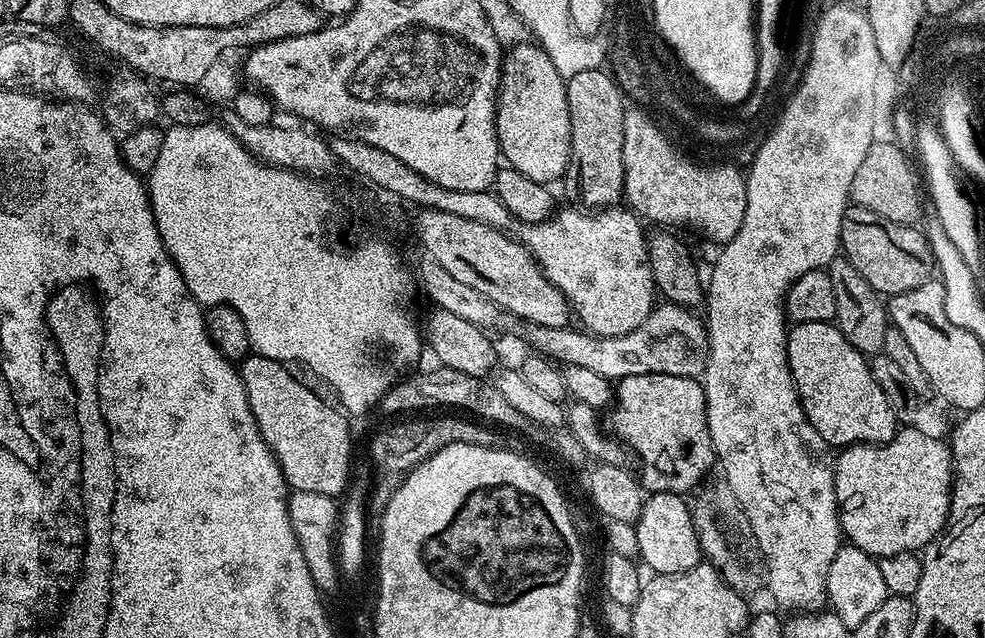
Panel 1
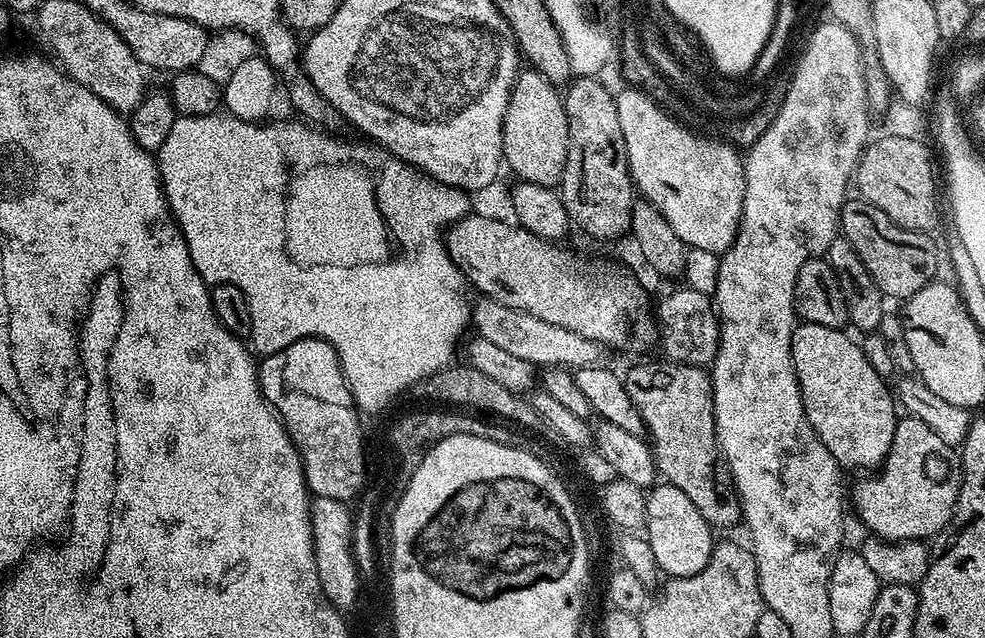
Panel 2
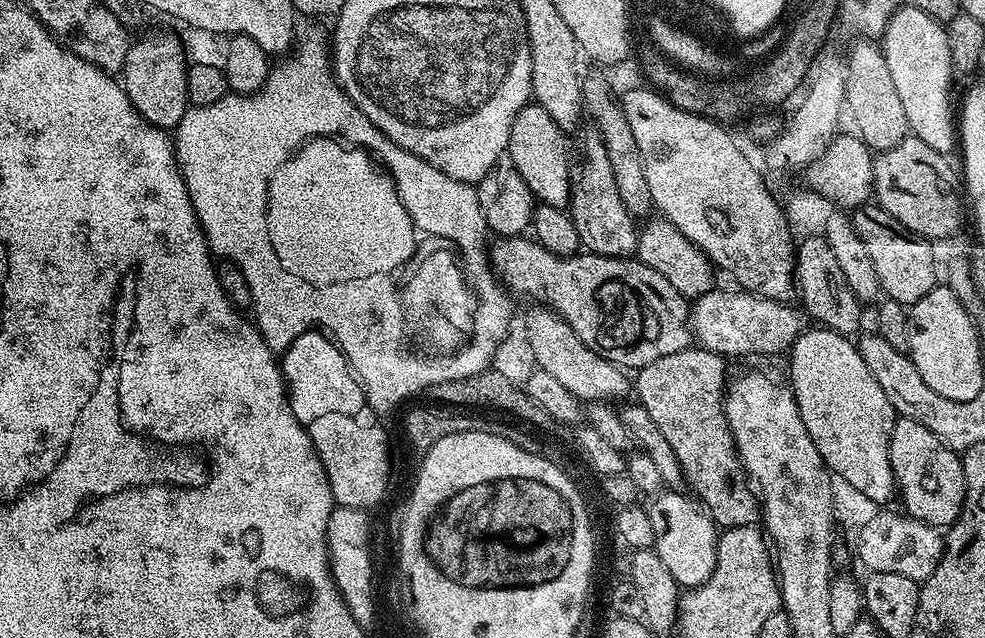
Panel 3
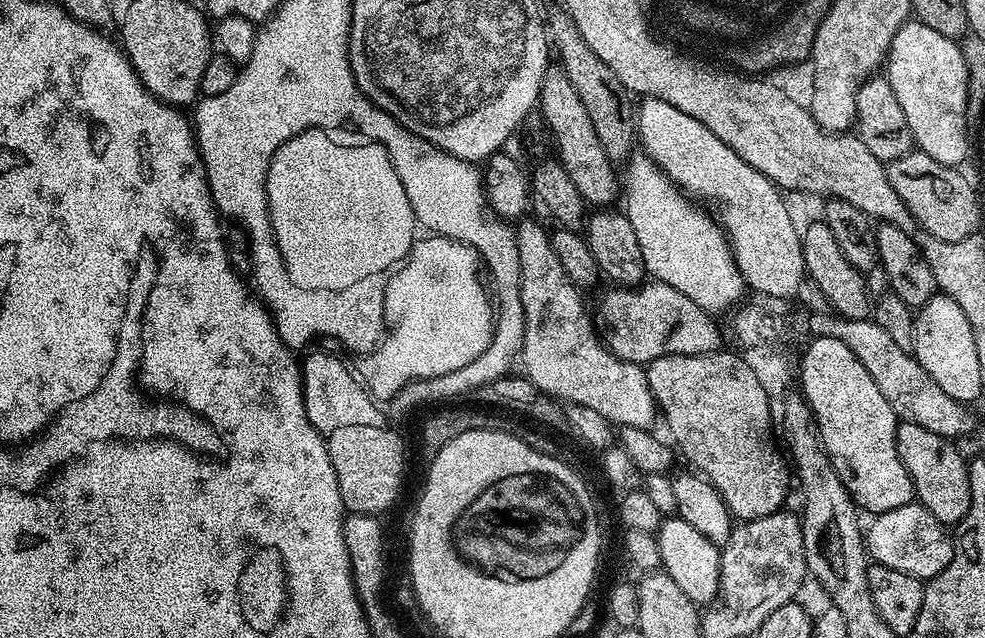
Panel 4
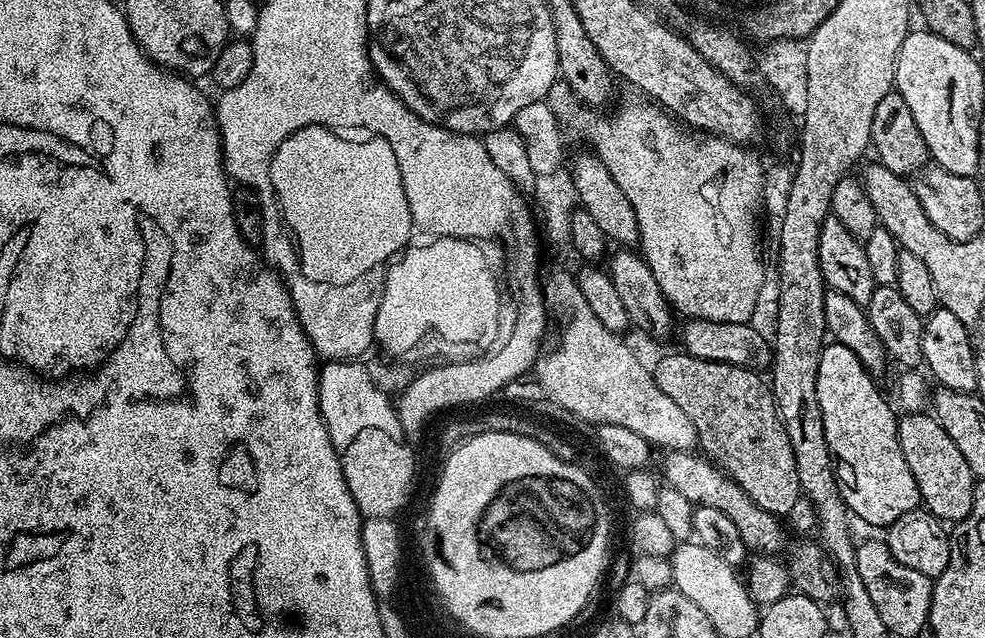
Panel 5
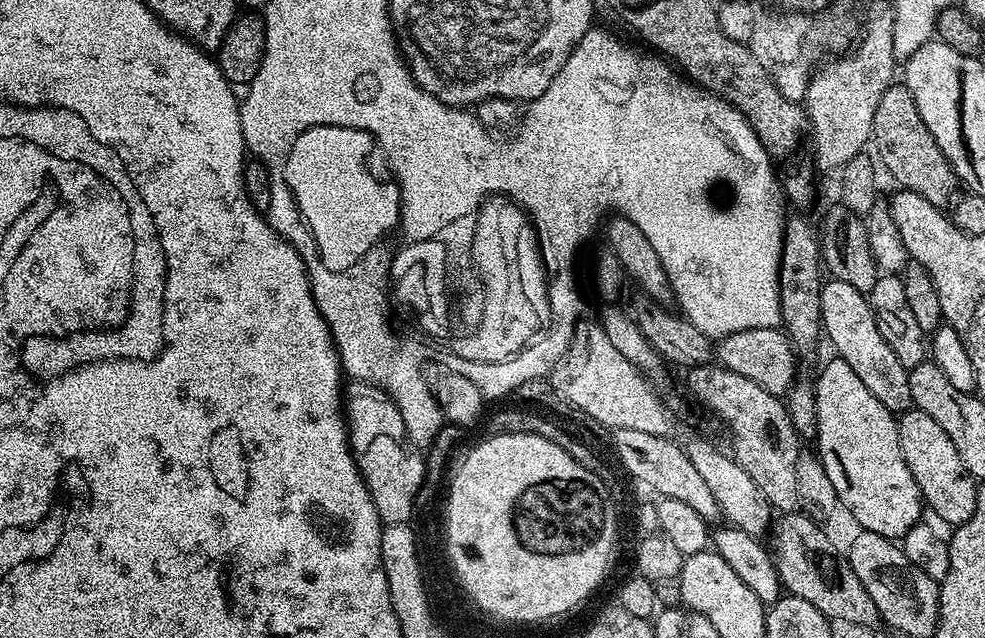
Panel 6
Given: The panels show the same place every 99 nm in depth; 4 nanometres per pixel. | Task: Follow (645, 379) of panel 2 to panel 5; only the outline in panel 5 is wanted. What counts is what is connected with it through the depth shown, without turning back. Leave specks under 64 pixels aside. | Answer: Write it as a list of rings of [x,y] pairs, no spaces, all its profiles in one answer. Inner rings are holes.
[[[683,350],[672,352],[654,364],[654,375],[662,394],[674,398],[678,406],[686,413],[686,418],[694,422],[696,439],[703,455],[712,464],[724,469],[728,478],[745,492],[762,510],[784,518],[794,510],[794,502],[802,494],[798,482],[798,466],[794,466],[794,450],[790,447],[790,438],[786,426],[776,409],[772,390],[767,379],[759,371],[739,368],[733,364],[699,360],[689,356]]]

